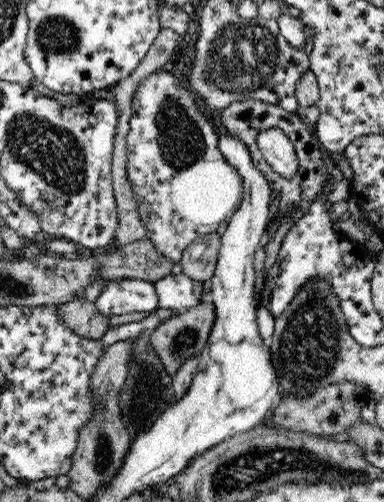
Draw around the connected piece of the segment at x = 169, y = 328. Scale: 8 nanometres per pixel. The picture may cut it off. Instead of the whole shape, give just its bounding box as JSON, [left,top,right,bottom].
[149,300,215,378]

